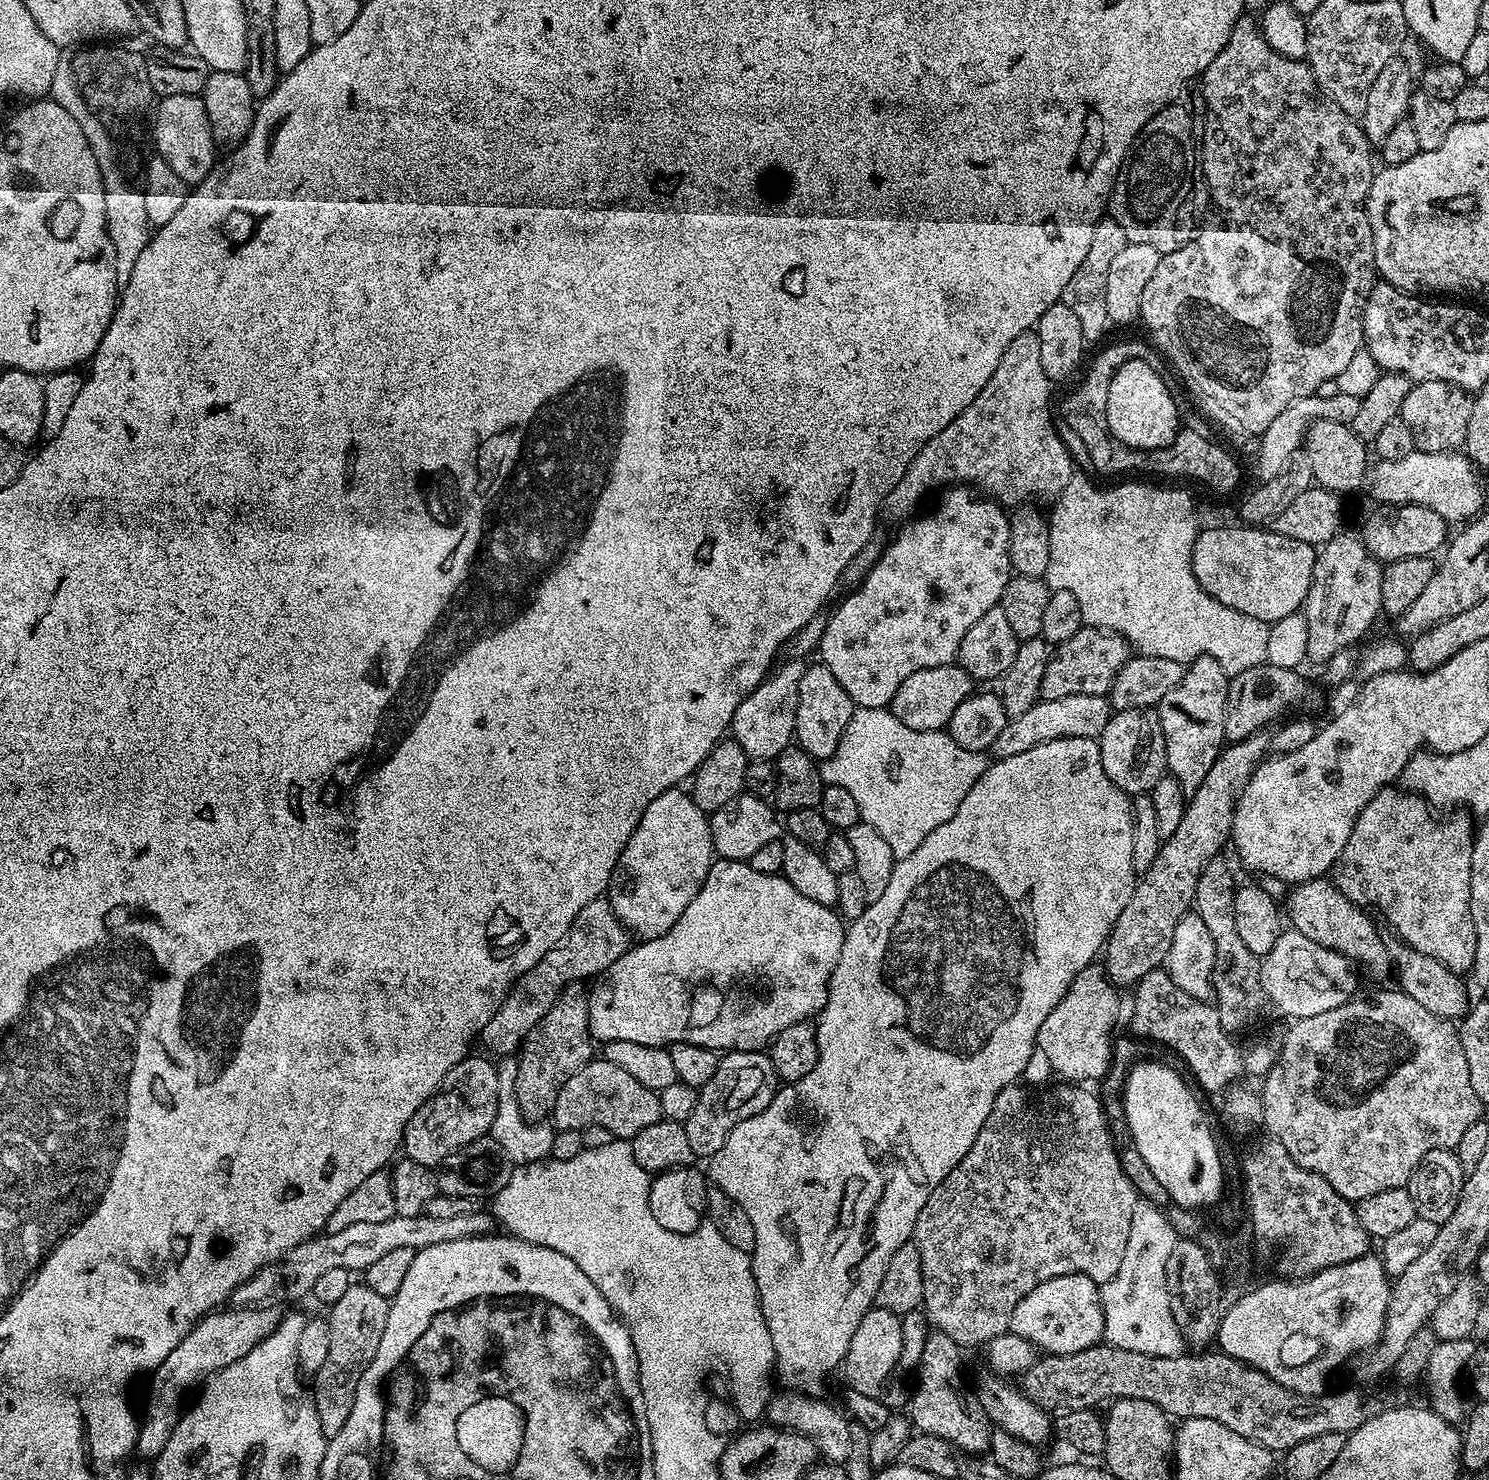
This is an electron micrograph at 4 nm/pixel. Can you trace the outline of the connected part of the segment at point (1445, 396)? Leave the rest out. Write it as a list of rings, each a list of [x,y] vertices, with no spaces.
[[[1422,380],[1413,383],[1406,402],[1402,402],[1399,416],[1414,437],[1418,452],[1454,452],[1463,449],[1466,438],[1466,421],[1470,419],[1472,396],[1463,388],[1448,384],[1445,380]]]

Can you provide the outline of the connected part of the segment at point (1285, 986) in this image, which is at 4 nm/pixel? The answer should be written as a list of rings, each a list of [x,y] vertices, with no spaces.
[[[1295,930],[1281,931],[1274,950],[1270,950],[1260,961],[1260,977],[1271,1007],[1292,1016],[1293,1021],[1314,1018],[1325,1010],[1342,1006],[1355,997],[1356,976],[1347,956],[1338,954],[1326,946],[1318,946],[1306,938],[1306,934]]]

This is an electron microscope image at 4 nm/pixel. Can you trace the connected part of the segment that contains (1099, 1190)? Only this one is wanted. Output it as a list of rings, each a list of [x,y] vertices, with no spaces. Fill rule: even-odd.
[[[1060,1082],[1057,1085],[1057,1088],[1052,1088],[1041,1096],[1031,1096],[1027,1092],[1029,1089],[1024,1086],[1004,1088],[994,1102],[994,1110],[990,1110],[990,1118],[986,1118],[982,1130],[978,1130],[978,1138],[974,1138],[974,1146],[970,1146],[966,1158],[962,1158],[956,1169],[937,1186],[934,1194],[930,1194],[926,1206],[922,1206],[922,1214],[918,1214],[914,1243],[922,1258],[922,1308],[935,1331],[950,1334],[950,1338],[954,1338],[954,1342],[962,1346],[983,1345],[993,1337],[1009,1331],[1014,1306],[1018,1306],[1018,1302],[1022,1302],[1022,1298],[1026,1298],[1026,1294],[1030,1294],[1030,1290],[1034,1290],[1034,1286],[1042,1282],[1058,1278],[1062,1274],[1082,1274],[1102,1286],[1107,1280],[1114,1278],[1114,1274],[1118,1274],[1118,1266],[1122,1266],[1126,1241],[1130,1239],[1130,1218],[1138,1199],[1136,1191],[1120,1165],[1116,1144],[1108,1129],[1108,1121],[1104,1119],[1104,1105],[1100,1103],[1099,1095],[1093,1089],[1092,1092],[1088,1089],[1091,1087],[1077,1086],[1072,1082]],[[1056,1187],[1060,1187],[1060,1204],[1056,1204]]]

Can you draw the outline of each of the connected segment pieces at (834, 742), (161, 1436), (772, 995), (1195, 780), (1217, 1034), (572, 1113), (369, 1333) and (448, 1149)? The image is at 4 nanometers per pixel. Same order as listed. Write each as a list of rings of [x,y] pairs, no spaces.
[[[823,662],[809,663],[798,686],[798,714],[796,715],[795,743],[817,762],[834,754],[854,711],[850,694],[842,690],[842,682],[830,674]]]
[[[253,1306],[213,1310],[200,1317],[190,1334],[186,1334],[186,1338],[182,1338],[182,1342],[178,1342],[169,1356],[162,1358],[162,1362],[150,1373],[149,1380],[152,1381],[148,1384],[148,1401],[144,1404],[144,1412],[148,1416],[139,1417],[135,1455],[141,1456],[139,1459],[144,1462],[155,1461],[156,1456],[166,1450],[166,1442],[170,1442],[170,1434],[180,1421],[188,1391],[199,1389],[208,1377],[254,1350],[258,1342],[266,1339],[280,1325],[281,1315],[281,1309],[276,1306]]]
[[[717,859],[708,872],[706,882],[698,890],[698,894],[694,894],[694,902],[690,902],[690,906],[682,910],[682,918],[678,918],[678,922],[674,922],[674,926],[670,926],[666,934],[653,940],[633,943],[628,951],[622,954],[622,958],[614,961],[607,973],[601,975],[591,985],[588,993],[588,1009],[593,1037],[600,1042],[621,1040],[642,1042],[648,1046],[693,1044],[724,1052],[759,1052],[767,1049],[772,1039],[782,1030],[786,1030],[786,1026],[815,1017],[826,1006],[828,983],[834,974],[834,966],[838,966],[838,958],[842,954],[845,931],[845,921],[838,915],[835,907],[812,902],[810,898],[800,894],[785,876],[762,874],[743,860]]]
[[[1200,656],[1184,669],[1184,677],[1166,693],[1158,705],[1162,734],[1166,742],[1167,771],[1180,783],[1185,793],[1202,786],[1202,778],[1219,758],[1225,743],[1224,719],[1228,705],[1228,677],[1209,656]]]
[[[1163,967],[1154,968],[1150,974],[1143,976],[1134,985],[1133,992],[1136,992],[1132,996],[1132,1028],[1137,1032],[1135,1035],[1145,1036],[1148,1040],[1157,1040],[1158,1043],[1173,1048],[1188,1063],[1189,1070],[1196,1075],[1197,1082],[1206,1091],[1223,1093],[1241,1079],[1239,1076],[1245,1075],[1241,1049],[1236,1049],[1236,1044],[1232,1041],[1235,1039],[1222,1026],[1218,1010],[1209,1001],[1186,994],[1186,990],[1178,986],[1178,982],[1168,977]]]
[[[593,1058],[589,1064],[582,1066],[582,1070],[578,1070],[570,1078],[566,1078],[566,1086],[562,1086],[562,1090],[558,1090],[558,1098],[550,1113],[551,1123],[559,1130],[578,1131],[591,1124],[597,1124],[606,1126],[614,1137],[627,1141],[631,1141],[632,1137],[637,1136],[642,1130],[646,1130],[646,1126],[654,1126],[654,1122],[661,1119],[658,1093],[642,1086],[642,1082],[637,1082],[632,1075],[626,1074],[626,1070],[622,1070],[622,1066],[614,1066],[614,1062],[603,1058]]]
[[[353,1282],[350,1290],[330,1305],[332,1313],[326,1316],[330,1326],[330,1354],[326,1354],[317,1390],[312,1393],[325,1438],[338,1434],[338,1430],[346,1426],[346,1418],[350,1418],[358,1382],[374,1354],[378,1354],[378,1342],[382,1342],[382,1330],[386,1330],[389,1303],[389,1297],[370,1290],[363,1282]]]
[[[469,1054],[440,1084],[440,1089],[406,1122],[402,1152],[414,1162],[435,1169],[450,1154],[462,1150],[470,1142],[489,1135],[498,1110],[497,1065],[487,1060],[489,1057]]]

